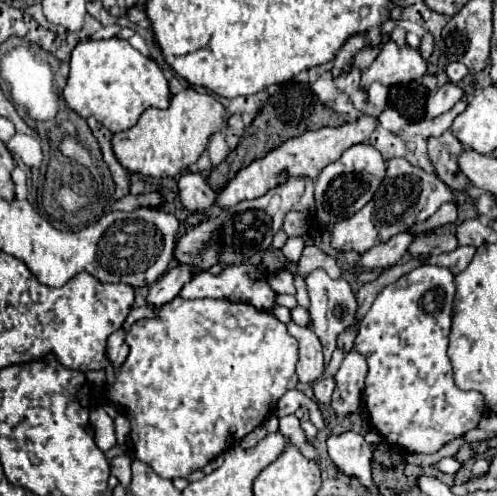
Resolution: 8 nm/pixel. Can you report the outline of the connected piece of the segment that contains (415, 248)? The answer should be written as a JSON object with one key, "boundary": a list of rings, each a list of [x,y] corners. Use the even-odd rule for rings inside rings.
{"boundary":[[[419,233],[415,235],[415,241],[409,247],[409,253],[413,257],[421,257],[421,255],[441,255],[441,253],[449,253],[453,249],[457,249],[457,237],[455,235],[437,235],[437,233]]]}

